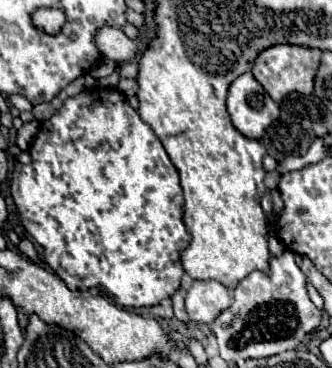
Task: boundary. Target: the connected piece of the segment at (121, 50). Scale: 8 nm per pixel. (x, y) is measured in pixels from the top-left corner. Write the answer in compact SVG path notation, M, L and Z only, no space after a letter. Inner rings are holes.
M102 27L96 33L96 45L100 53L110 61L132 61L136 57L136 43L124 35L124 31L114 27Z

